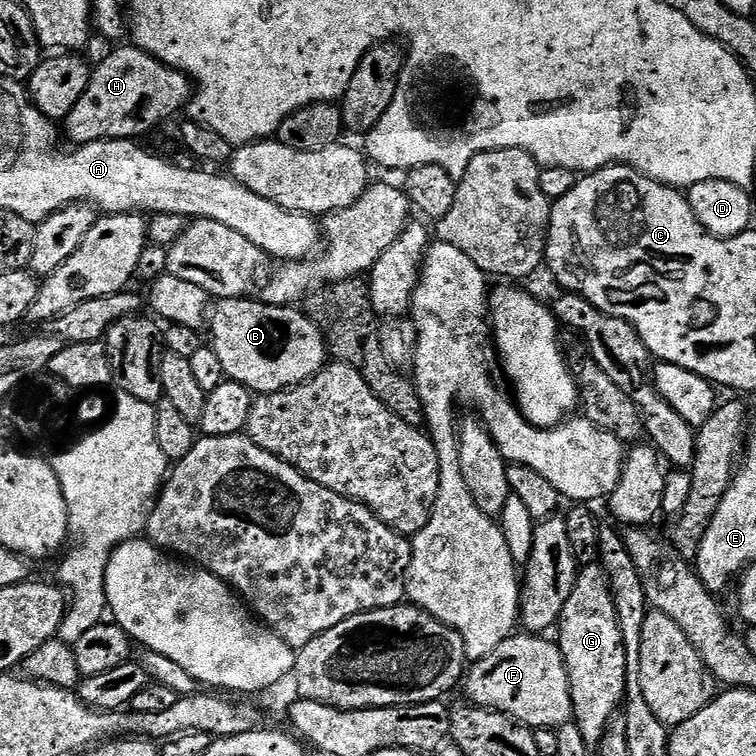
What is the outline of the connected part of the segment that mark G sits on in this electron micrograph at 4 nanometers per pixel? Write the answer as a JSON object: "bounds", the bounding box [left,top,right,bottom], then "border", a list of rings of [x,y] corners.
{"bounds":[558,562,630,746],"border":[[[593,562],[579,569],[574,590],[570,590],[570,598],[566,598],[566,606],[558,621],[559,632],[558,643],[566,666],[568,689],[572,699],[572,720],[581,731],[585,743],[595,746],[600,743],[608,724],[617,715],[616,707],[625,703],[626,685],[630,679],[630,661],[624,653],[624,639],[616,622],[612,592],[608,589],[608,579],[599,563]]]}

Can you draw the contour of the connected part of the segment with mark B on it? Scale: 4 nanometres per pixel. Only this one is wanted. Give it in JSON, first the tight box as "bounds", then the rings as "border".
{"bounds":[206,296,330,394],"border":[[[238,296],[229,300],[217,299],[208,309],[206,336],[207,332],[212,339],[209,341],[214,354],[218,354],[218,359],[222,361],[225,377],[238,382],[253,394],[284,392],[287,388],[304,384],[317,376],[330,360],[320,327],[296,306],[279,308],[273,304],[265,304],[259,298]]]}

